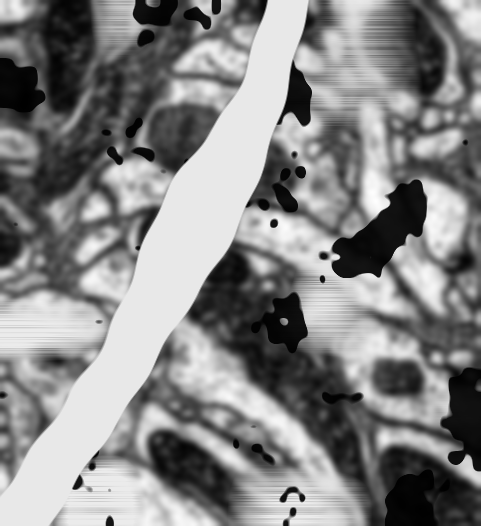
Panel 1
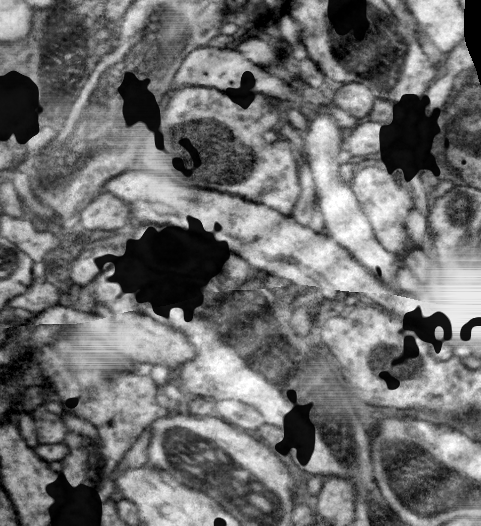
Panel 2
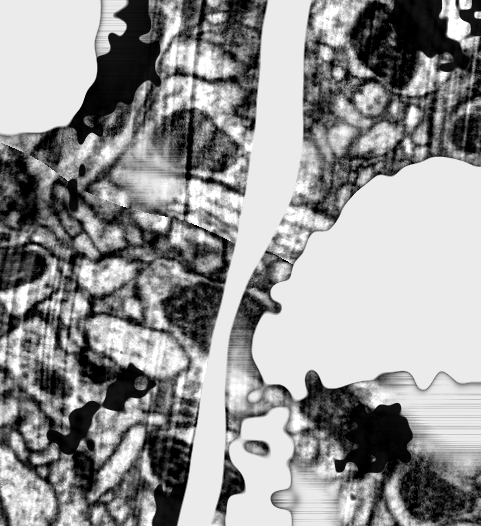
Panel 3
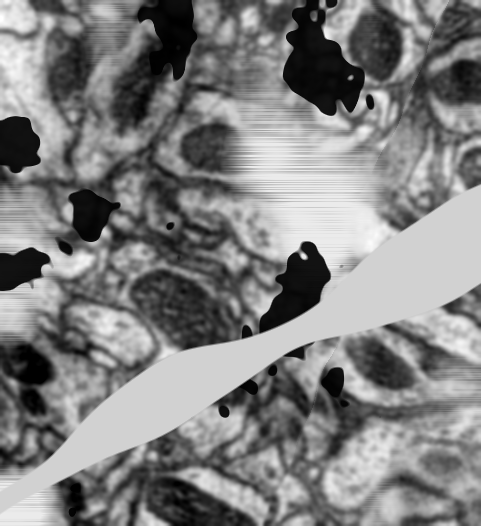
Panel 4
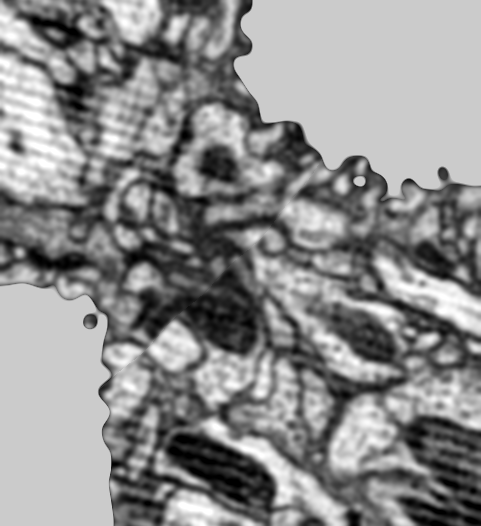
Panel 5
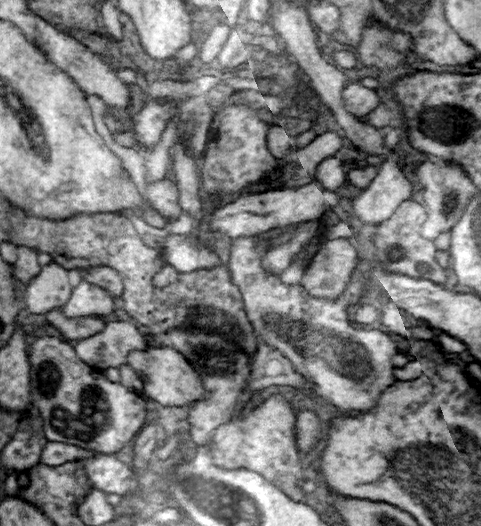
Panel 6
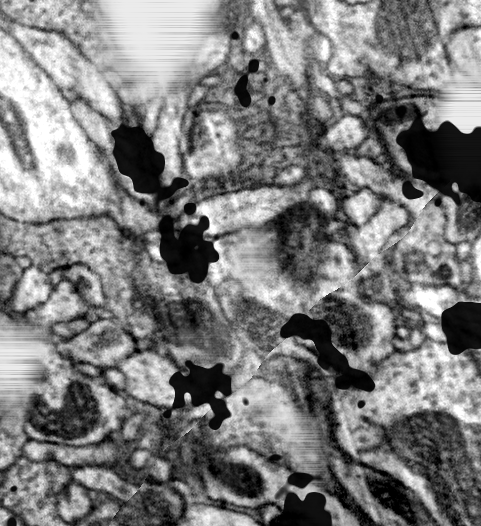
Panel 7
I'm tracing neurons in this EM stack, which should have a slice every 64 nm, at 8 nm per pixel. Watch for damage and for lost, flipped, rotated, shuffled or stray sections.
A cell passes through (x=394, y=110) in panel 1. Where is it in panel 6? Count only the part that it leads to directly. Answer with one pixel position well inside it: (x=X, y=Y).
(x=358, y=101)

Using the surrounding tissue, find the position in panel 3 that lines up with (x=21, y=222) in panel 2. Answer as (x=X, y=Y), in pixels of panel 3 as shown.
(x=52, y=227)

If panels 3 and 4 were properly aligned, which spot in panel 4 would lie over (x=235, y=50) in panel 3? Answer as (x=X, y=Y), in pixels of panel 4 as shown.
(x=269, y=73)

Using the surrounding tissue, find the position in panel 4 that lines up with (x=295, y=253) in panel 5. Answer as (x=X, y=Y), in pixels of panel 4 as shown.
(x=259, y=262)

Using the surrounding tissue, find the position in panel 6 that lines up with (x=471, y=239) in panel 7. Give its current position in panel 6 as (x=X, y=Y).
(x=450, y=237)

